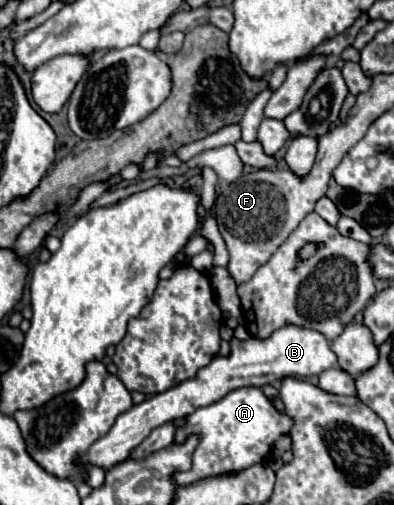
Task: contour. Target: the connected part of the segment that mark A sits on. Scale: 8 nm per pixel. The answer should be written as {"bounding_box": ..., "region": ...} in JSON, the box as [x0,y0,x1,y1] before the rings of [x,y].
{"bounding_box":[175,387,293,485],"region":[[[239,387],[231,393],[227,393],[223,399],[199,407],[193,415],[187,415],[187,425],[177,429],[175,441],[185,441],[191,433],[199,435],[199,445],[193,453],[193,467],[185,473],[175,473],[177,485],[189,485],[197,479],[221,475],[229,471],[245,469],[253,463],[265,463],[273,443],[289,433],[293,421],[285,413],[277,413],[271,405],[271,401],[263,395],[257,387]]]}

